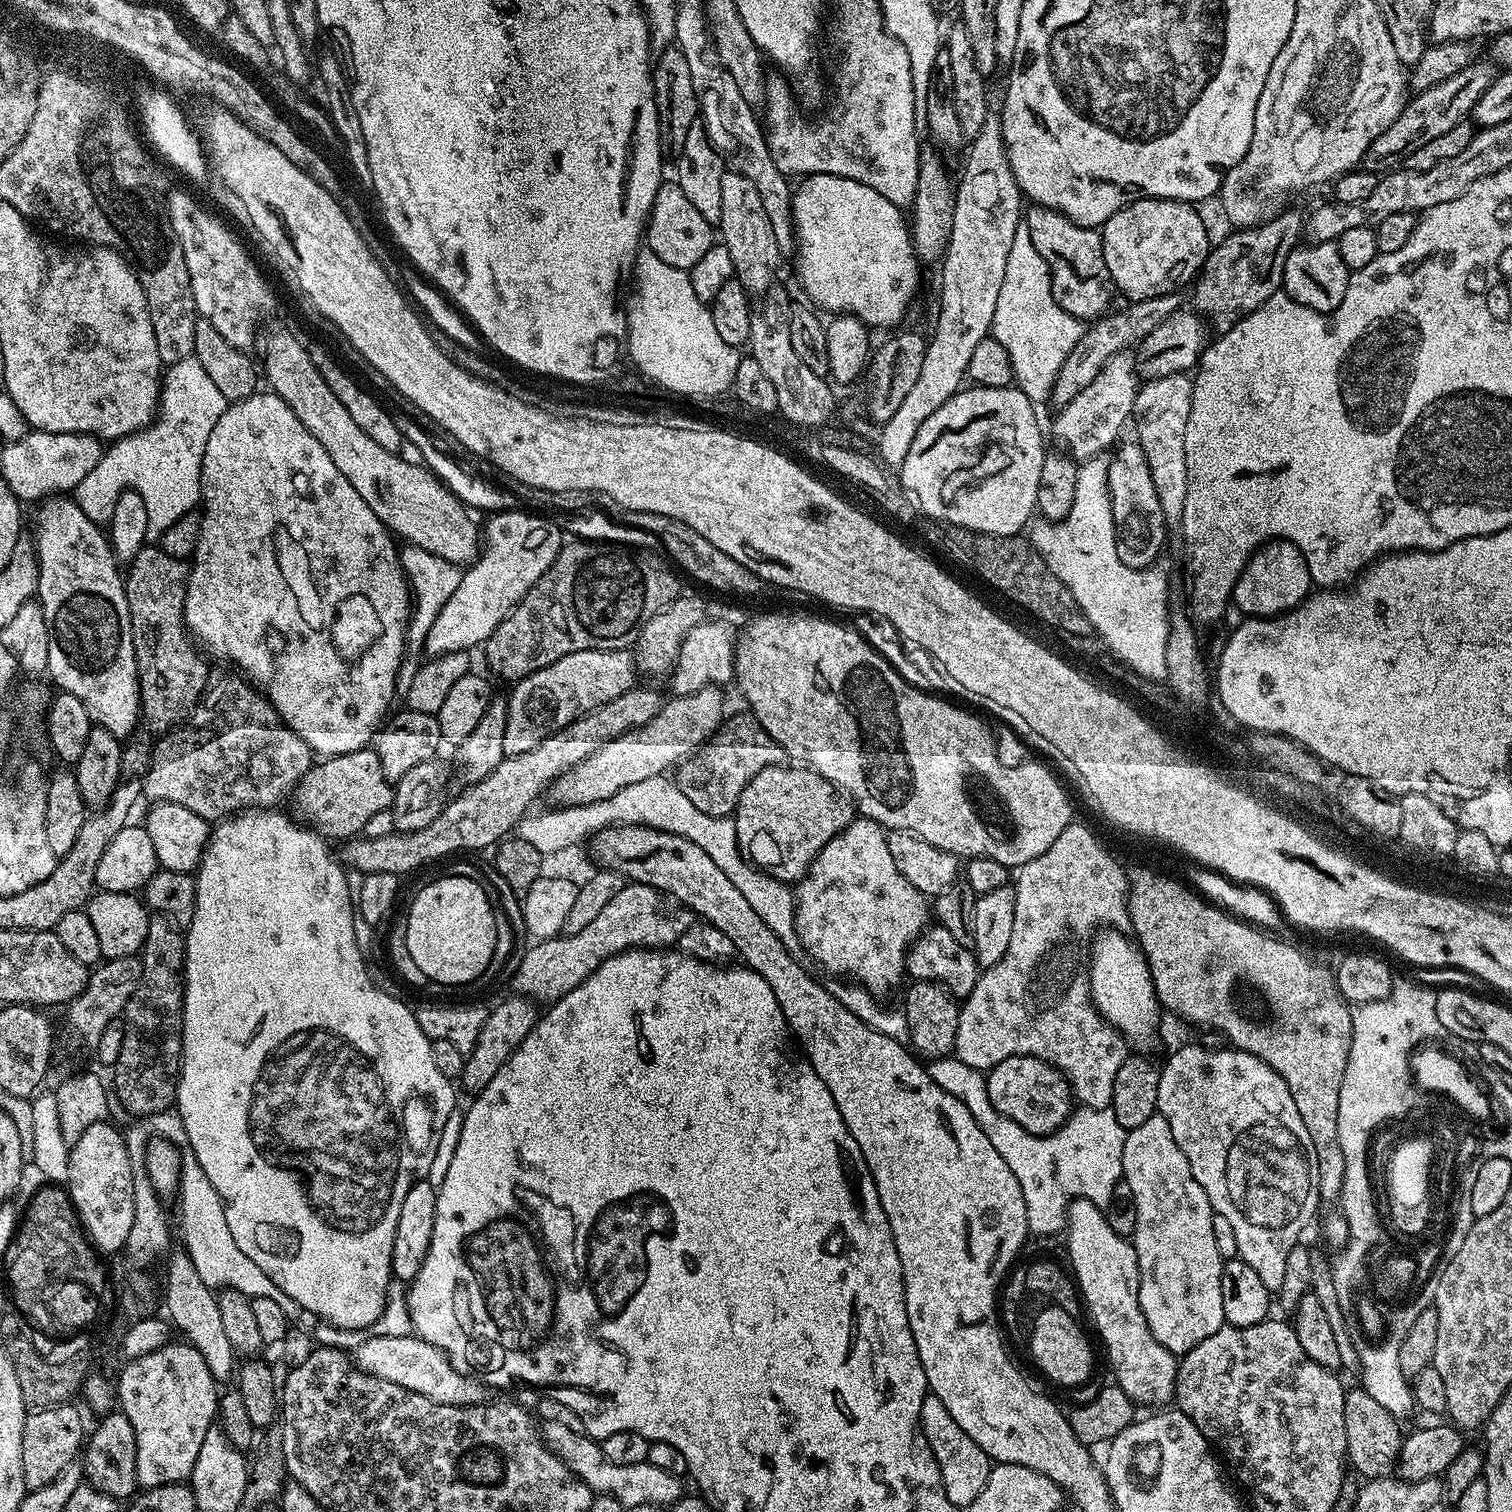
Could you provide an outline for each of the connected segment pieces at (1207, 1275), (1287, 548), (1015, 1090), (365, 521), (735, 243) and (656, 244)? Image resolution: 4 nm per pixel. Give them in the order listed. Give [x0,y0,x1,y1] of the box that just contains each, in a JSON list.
[[1122,1114,1225,1354],[1230,538,1314,618],[986,1056,1074,1138],[184,390,410,758],[718,170,782,294],[646,182,713,270]]

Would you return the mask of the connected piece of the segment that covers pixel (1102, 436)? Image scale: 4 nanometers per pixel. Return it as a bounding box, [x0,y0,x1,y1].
[1055,350,1142,462]

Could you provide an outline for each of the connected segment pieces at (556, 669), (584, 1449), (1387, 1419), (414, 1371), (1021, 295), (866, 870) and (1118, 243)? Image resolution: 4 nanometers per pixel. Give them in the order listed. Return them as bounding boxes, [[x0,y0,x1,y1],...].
[[505,650,633,756],[542,1420,682,1510],[1344,1386,1402,1481],[352,1334,486,1405],[990,227,1085,401],[794,818,930,994],[1102,198,1210,301]]

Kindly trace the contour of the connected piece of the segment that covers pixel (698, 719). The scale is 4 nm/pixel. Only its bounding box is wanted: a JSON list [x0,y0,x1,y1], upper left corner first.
[550,686,724,808]

